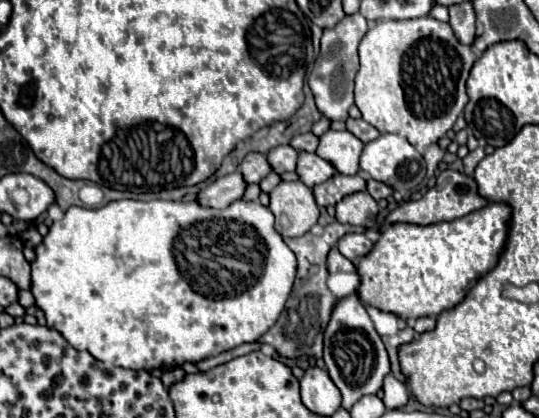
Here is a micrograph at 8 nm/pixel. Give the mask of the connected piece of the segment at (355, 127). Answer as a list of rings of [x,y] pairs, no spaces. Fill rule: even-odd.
[[[347,119],[347,129],[355,135],[355,137],[359,137],[363,143],[369,143],[369,141],[373,141],[373,139],[377,139],[379,137],[379,131],[373,127],[373,125],[369,125],[367,121],[363,121],[363,119]]]

